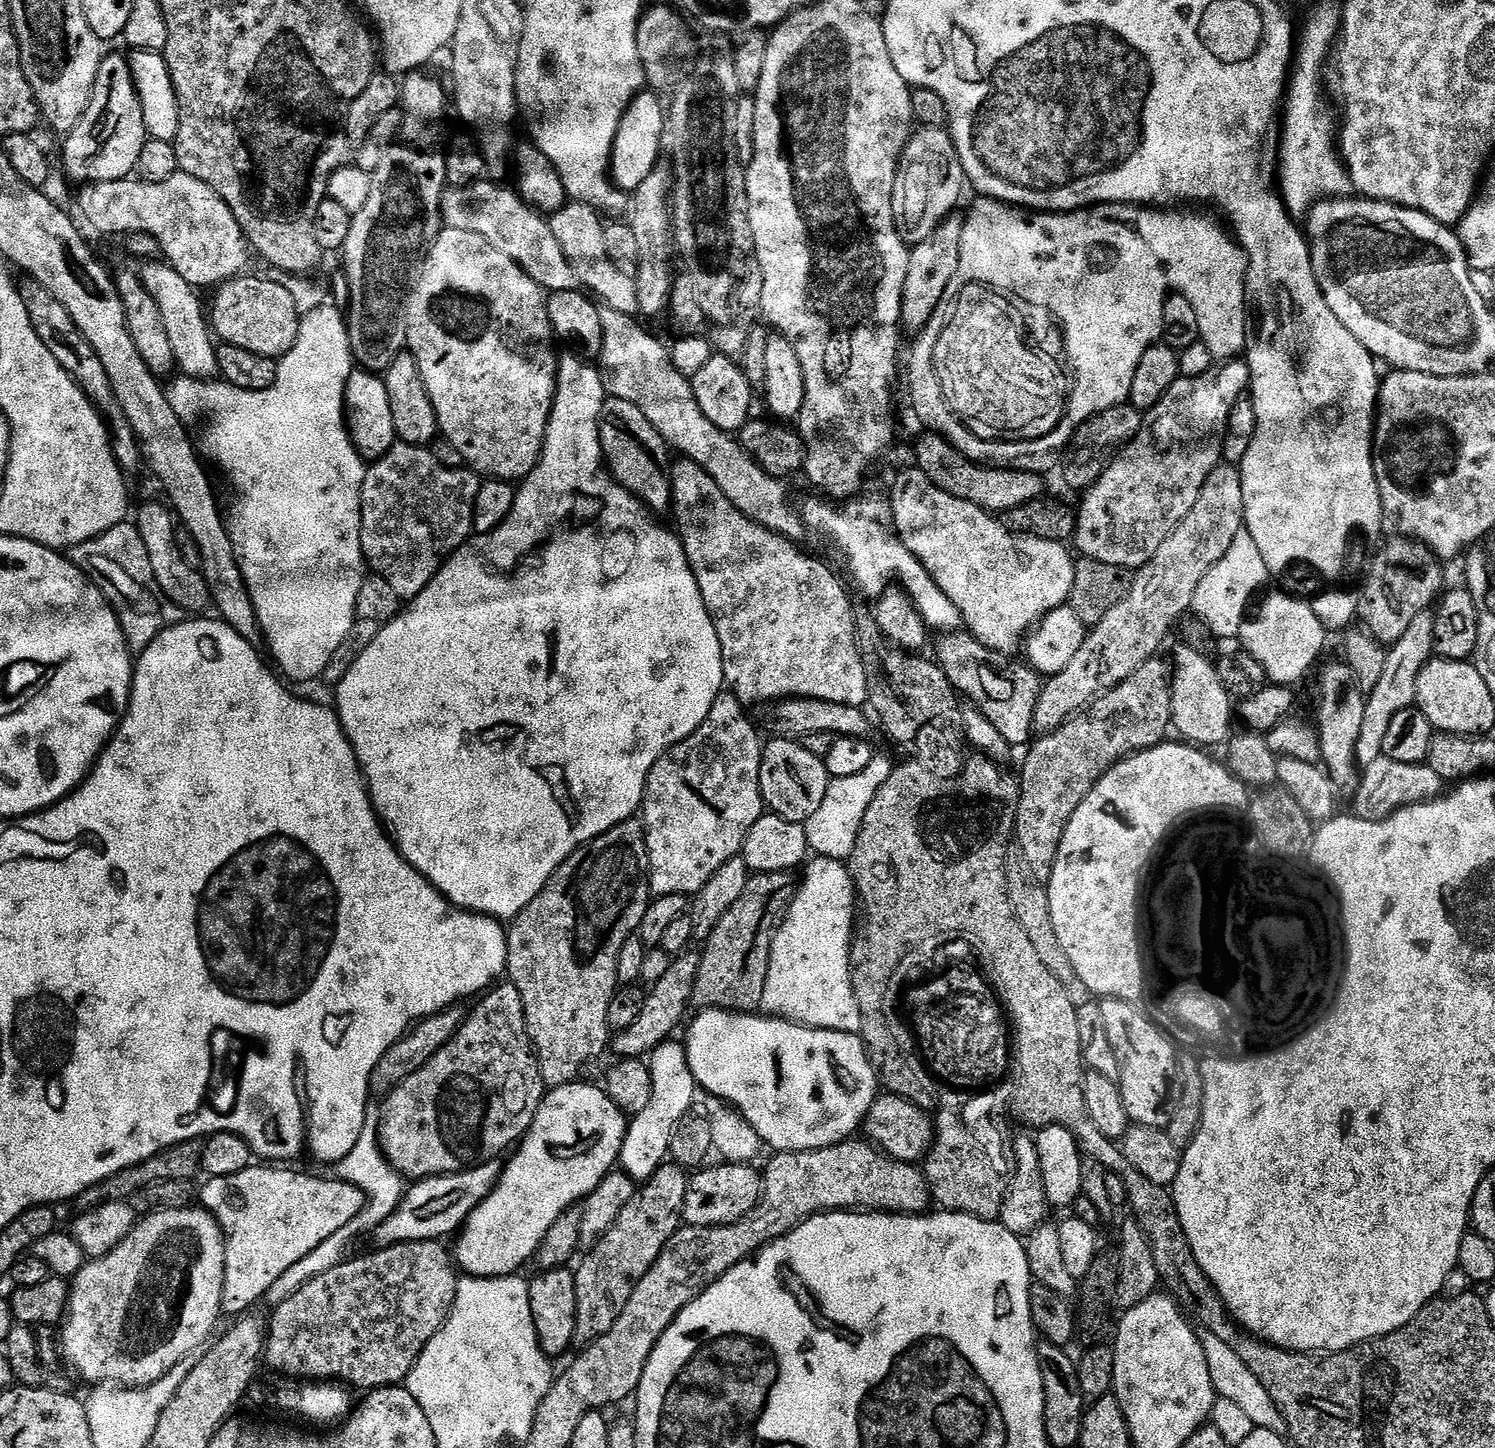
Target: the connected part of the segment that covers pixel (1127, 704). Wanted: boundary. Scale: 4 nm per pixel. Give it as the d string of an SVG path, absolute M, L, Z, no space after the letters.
M1161 658L1146 661L1130 678L1126 678L1118 686L1101 692L1087 708L1069 716L1068 721L1058 726L1053 732L1043 733L1039 738L1031 741L1027 749L1028 757L1024 760L1024 769L1018 772L1020 781L1020 797L1016 811L1016 830L1014 833L1018 851L1023 856L1032 876L1038 881L1047 882L1054 870L1055 859L1058 858L1059 844L1062 842L1063 832L1074 818L1074 810L1082 806L1086 794L1094 790L1094 786L1115 764L1132 756L1135 752L1145 752L1155 744L1161 743L1164 736L1173 727L1172 722L1172 678L1174 668Z

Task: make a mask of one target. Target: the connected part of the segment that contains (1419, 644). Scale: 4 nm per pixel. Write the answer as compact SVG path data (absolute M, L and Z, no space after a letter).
M1431 611L1418 614L1414 622L1406 629L1406 634L1398 638L1396 643L1387 649L1385 670L1378 678L1376 685L1370 688L1366 696L1366 718L1362 718L1362 731L1358 733L1356 747L1356 763L1366 769L1372 762L1377 762L1384 755L1382 742L1386 742L1386 733L1390 731L1390 722L1394 722L1394 714L1413 707L1418 694L1418 678L1422 670L1433 659L1435 615Z

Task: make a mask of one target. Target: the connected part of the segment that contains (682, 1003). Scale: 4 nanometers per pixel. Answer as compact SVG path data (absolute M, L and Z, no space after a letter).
M693 950L685 951L683 954L677 955L676 960L664 973L660 976L660 981L653 986L652 992L650 991L645 995L644 1005L642 1006L642 1014L638 1014L638 1022L634 1022L634 1026L630 1026L626 1030L615 1033L610 1040L611 1051L616 1051L615 1054L620 1058L644 1058L651 1054L659 1044L665 1043L669 1039L668 1036L680 1023L683 1025L684 1011L690 1008L692 1004L692 991L696 986L696 979L698 978L698 970L700 969L700 955L699 951L692 952Z

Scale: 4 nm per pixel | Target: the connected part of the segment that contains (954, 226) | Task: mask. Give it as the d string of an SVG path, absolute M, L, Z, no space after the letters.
M953 214L942 223L920 244L910 251L910 266L906 266L906 286L902 286L902 314L900 322L905 333L915 334L923 330L926 322L930 322L930 314L938 310L938 302L942 294L946 294L946 286L950 286L950 278L958 270L958 258L962 254L962 230L964 216Z

